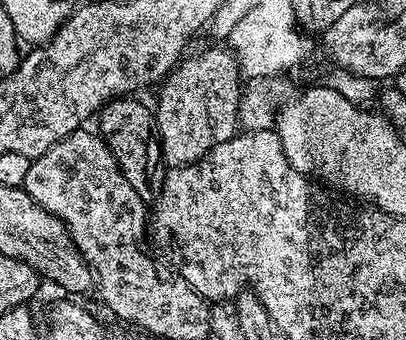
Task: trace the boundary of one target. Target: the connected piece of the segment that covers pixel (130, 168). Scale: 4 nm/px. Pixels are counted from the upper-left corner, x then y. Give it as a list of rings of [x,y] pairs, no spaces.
[[[114,99],[108,102],[96,118],[96,128],[111,155],[117,158],[123,179],[127,179],[127,183],[131,183],[131,187],[135,187],[135,191],[139,191],[142,199],[149,203],[161,194],[167,166],[163,159],[161,140],[157,137],[154,110],[150,106],[148,109],[141,101],[133,100],[137,99]]]

